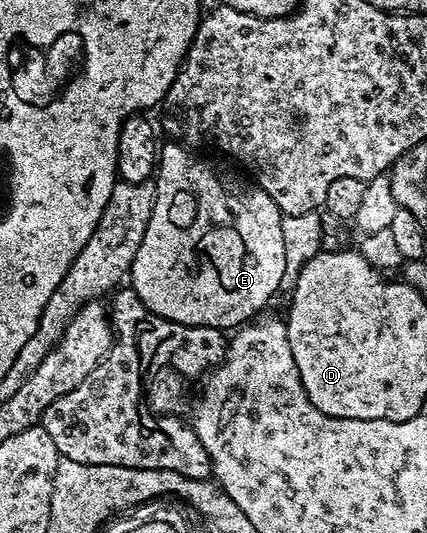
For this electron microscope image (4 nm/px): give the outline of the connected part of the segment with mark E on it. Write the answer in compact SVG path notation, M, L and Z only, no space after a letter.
M169 141L159 151L155 172L155 209L147 221L143 241L133 258L133 291L160 319L170 319L192 327L240 328L269 303L287 276L283 249L281 210L262 187L232 183L224 179L205 159L196 159L188 146Z

